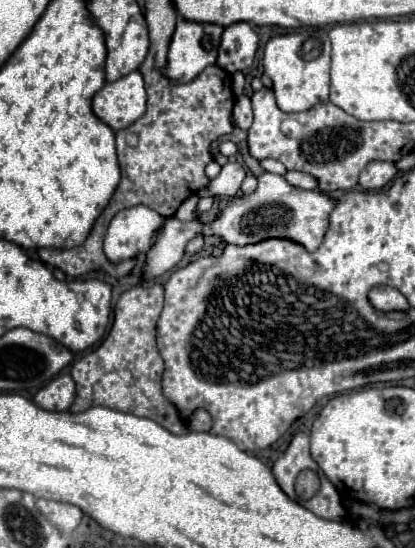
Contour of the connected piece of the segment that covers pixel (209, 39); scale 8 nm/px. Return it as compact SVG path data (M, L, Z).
M178 19L176 31L172 35L172 41L170 41L168 59L166 59L166 65L162 67L162 77L168 79L170 83L190 83L190 81L194 81L208 65L216 63L218 47L220 47L220 35L222 35L220 25L212 25L212 23L204 25L204 23Z

